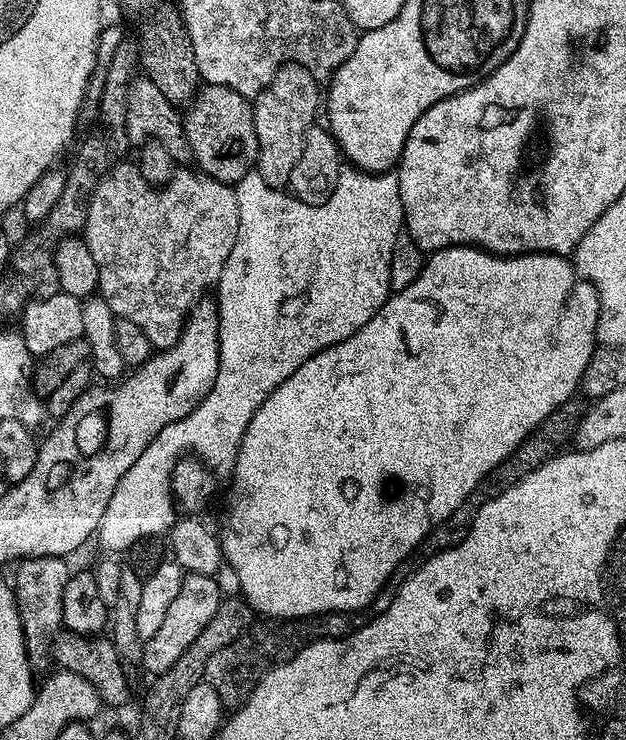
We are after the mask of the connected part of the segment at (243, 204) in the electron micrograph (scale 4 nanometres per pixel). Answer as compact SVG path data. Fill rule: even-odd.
M355 166L345 167L334 194L321 204L307 204L287 191L272 188L259 170L248 172L234 187L238 198L238 238L234 250L230 250L230 258L226 258L220 283L214 288L218 333L221 334L214 386L186 419L170 422L170 426L142 450L142 458L122 474L122 482L114 486L98 533L98 541L108 551L105 553L120 554L116 552L126 551L147 536L163 537L171 532L178 519L172 494L172 472L176 465L191 454L217 477L227 477L236 465L250 418L254 418L262 402L266 402L271 392L282 386L302 362L366 326L392 292L390 258L394 254L394 242L404 228L404 203L400 197L400 178L395 171L361 172Z

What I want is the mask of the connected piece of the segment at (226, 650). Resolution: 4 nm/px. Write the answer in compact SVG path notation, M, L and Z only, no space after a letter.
M324 612L321 616L304 616L301 620L261 619L253 623L252 627L242 633L230 646L222 646L218 654L210 654L206 662L203 683L209 684L214 694L218 694L225 709L235 710L247 700L257 682L271 668L293 660L303 648L314 642L341 640L343 636L349 636L365 622L363 615L352 614L346 619L345 613L342 612Z

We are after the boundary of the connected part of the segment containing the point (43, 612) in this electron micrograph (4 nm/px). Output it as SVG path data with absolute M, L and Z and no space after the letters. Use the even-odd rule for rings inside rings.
M31 556L29 560L19 561L15 565L16 580L14 591L16 605L24 631L24 645L33 669L40 670L44 663L49 663L52 654L52 641L61 631L62 590L70 575L69 561L62 556Z

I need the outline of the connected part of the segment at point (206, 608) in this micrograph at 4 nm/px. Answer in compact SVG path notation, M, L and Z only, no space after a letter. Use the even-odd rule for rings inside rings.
M188 574L185 575L182 582L182 590L178 590L178 598L170 602L169 609L166 610L166 619L163 620L162 626L158 626L158 634L154 638L144 641L144 658L142 668L152 672L153 677L162 675L182 654L186 654L186 646L206 630L206 624L218 610L222 593L220 593L219 579L216 576L207 576L206 574Z

